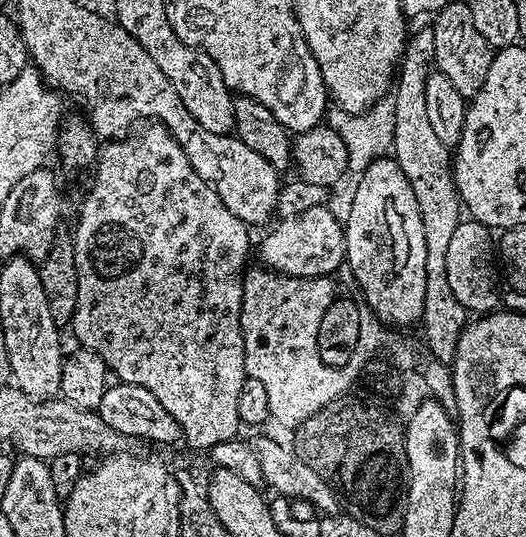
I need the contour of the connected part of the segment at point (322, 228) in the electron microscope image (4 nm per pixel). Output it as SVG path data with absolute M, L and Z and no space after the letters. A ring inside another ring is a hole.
M319 203L301 215L286 217L278 222L277 226L274 224L268 230L270 233L261 243L262 264L270 270L286 273L288 277L329 277L345 265L345 227L343 221L329 210L328 204Z

